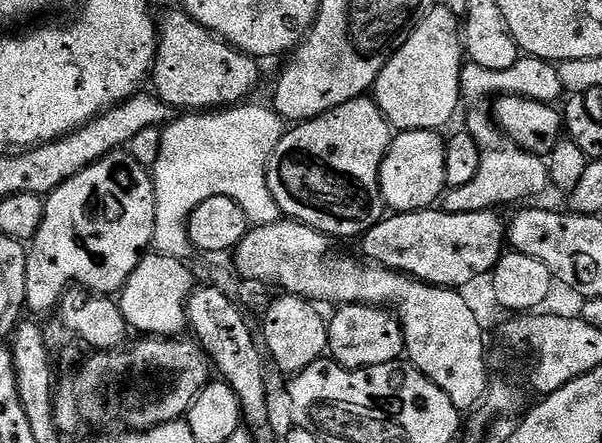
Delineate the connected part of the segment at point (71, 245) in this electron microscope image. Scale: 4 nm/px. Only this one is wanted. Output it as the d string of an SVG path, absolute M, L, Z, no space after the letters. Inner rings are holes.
M118 149L111 152L110 155L104 155L102 159L95 161L87 169L83 169L83 173L79 173L75 177L63 181L63 185L59 185L54 191L49 192L45 199L43 221L39 225L35 237L28 244L27 254L25 256L25 260L27 261L27 277L25 278L25 284L27 285L27 293L25 294L26 308L28 308L30 312L33 310L37 315L45 315L52 307L54 310L54 308L60 304L61 298L65 296L66 291L70 290L74 285L98 295L104 295L106 297L116 296L131 277L131 273L135 273L141 256L150 250L154 233L155 189L153 188L153 176L150 168L139 165L139 161L135 161L135 157L131 157L128 150L125 149Z

